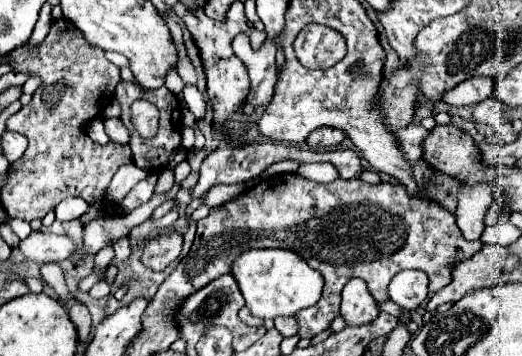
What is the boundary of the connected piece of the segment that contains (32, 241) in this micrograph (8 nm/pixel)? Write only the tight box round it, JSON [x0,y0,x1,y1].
[19,232,75,264]

